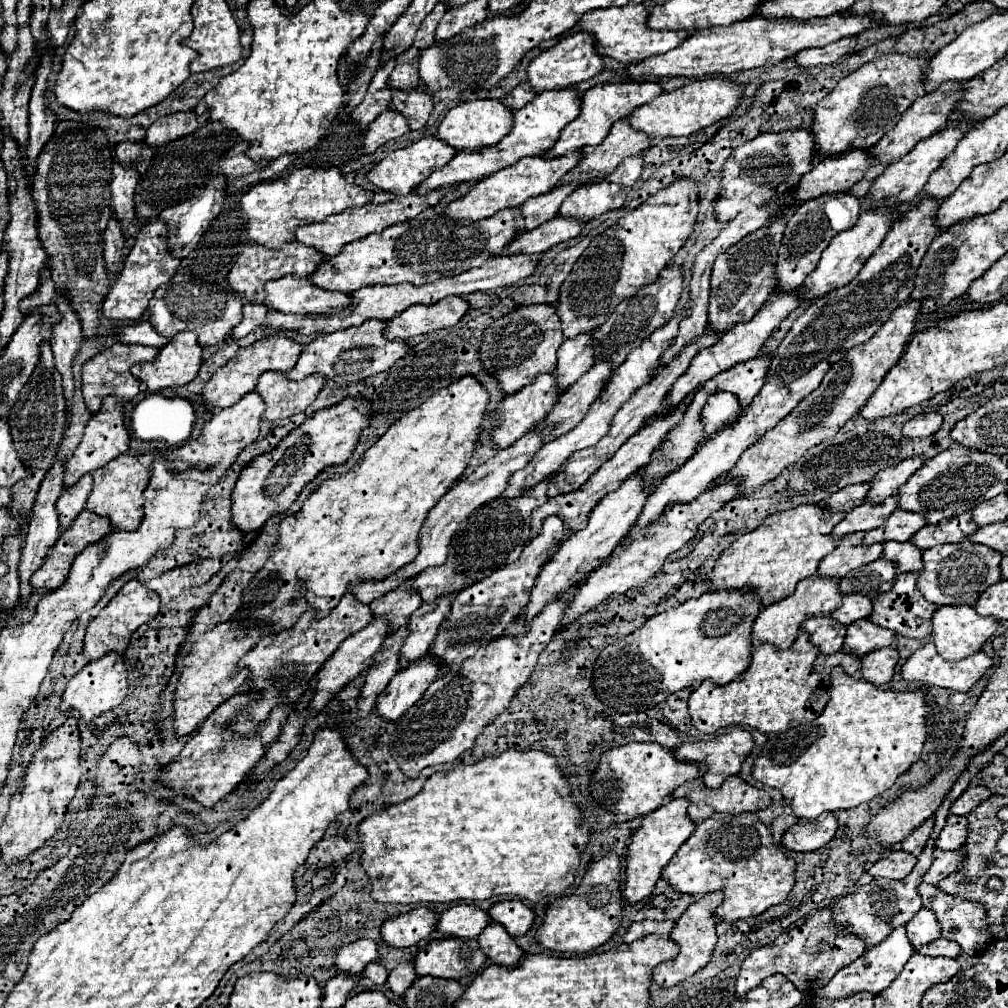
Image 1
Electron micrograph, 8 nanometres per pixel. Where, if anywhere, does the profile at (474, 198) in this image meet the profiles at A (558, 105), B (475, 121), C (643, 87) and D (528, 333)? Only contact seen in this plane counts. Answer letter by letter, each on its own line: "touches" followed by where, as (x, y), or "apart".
A: touches (507, 166)
B: apart
C: touches (562, 155)
D: apart

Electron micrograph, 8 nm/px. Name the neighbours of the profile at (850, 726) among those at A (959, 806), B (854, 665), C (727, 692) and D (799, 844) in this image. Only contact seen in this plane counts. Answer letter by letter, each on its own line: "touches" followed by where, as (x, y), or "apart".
A: apart
B: touches (848, 674)
C: touches (818, 714)
D: touches (818, 816)

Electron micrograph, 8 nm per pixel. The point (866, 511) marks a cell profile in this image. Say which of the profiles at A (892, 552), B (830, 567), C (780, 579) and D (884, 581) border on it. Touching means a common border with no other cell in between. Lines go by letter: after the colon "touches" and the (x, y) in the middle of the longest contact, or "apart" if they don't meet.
A: apart
B: touches (851, 533)
C: touches (833, 528)
D: apart

